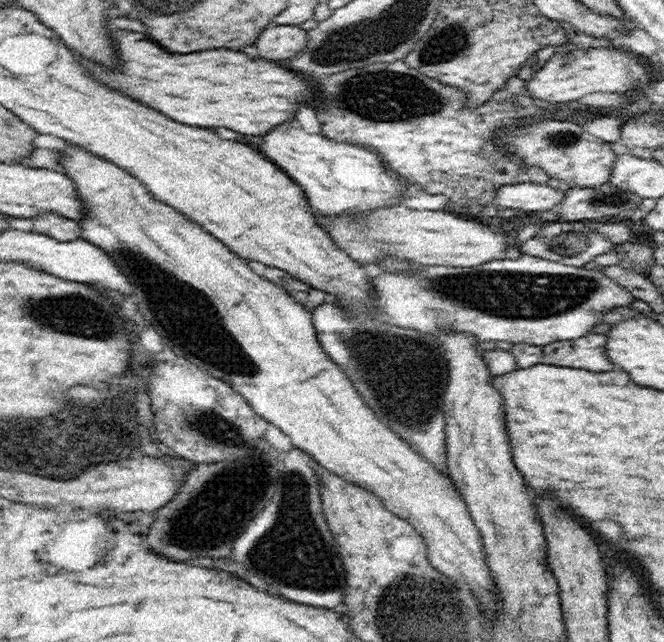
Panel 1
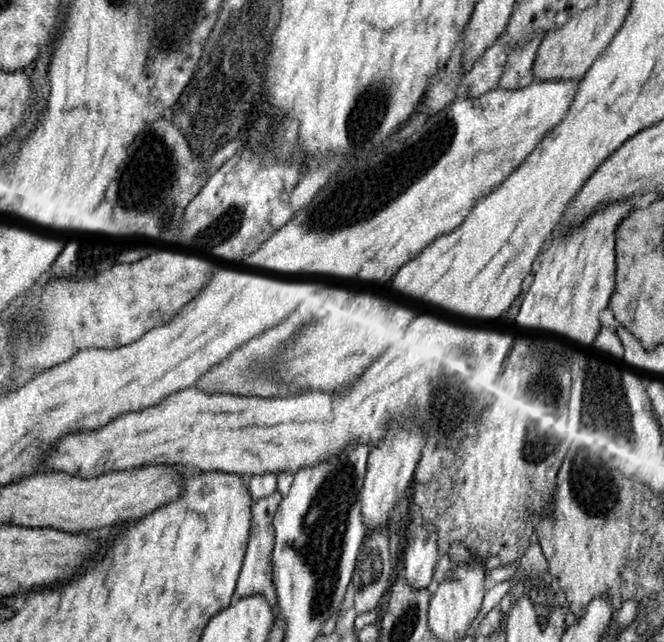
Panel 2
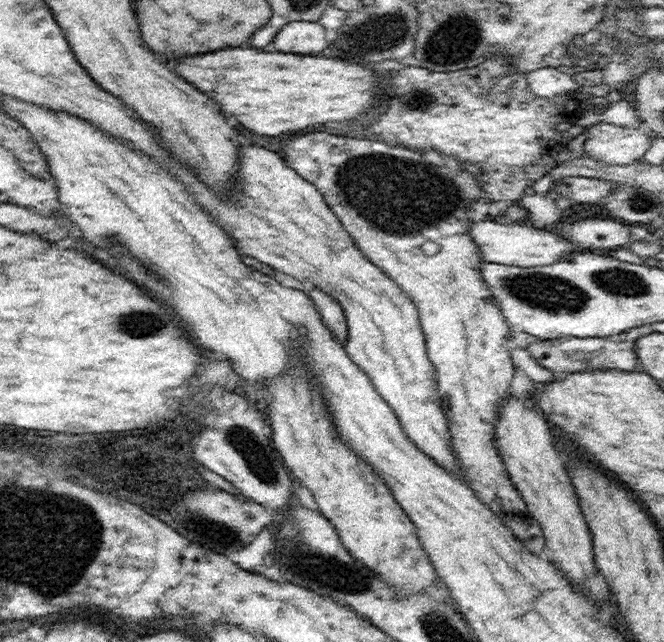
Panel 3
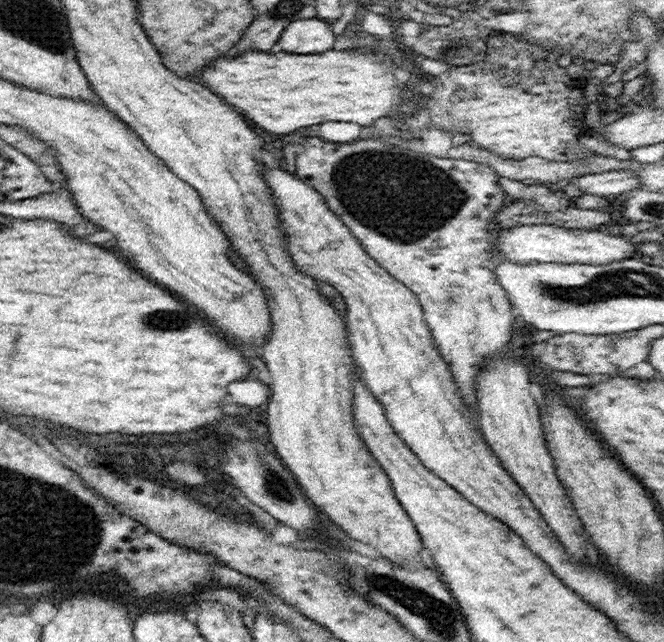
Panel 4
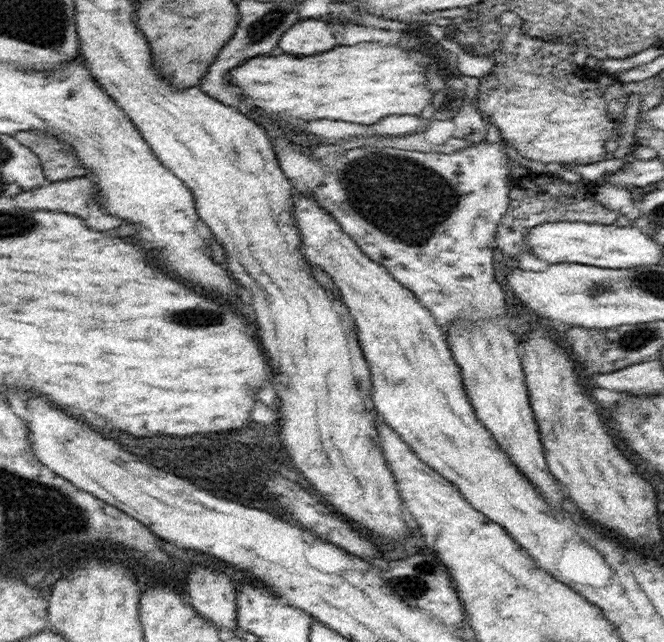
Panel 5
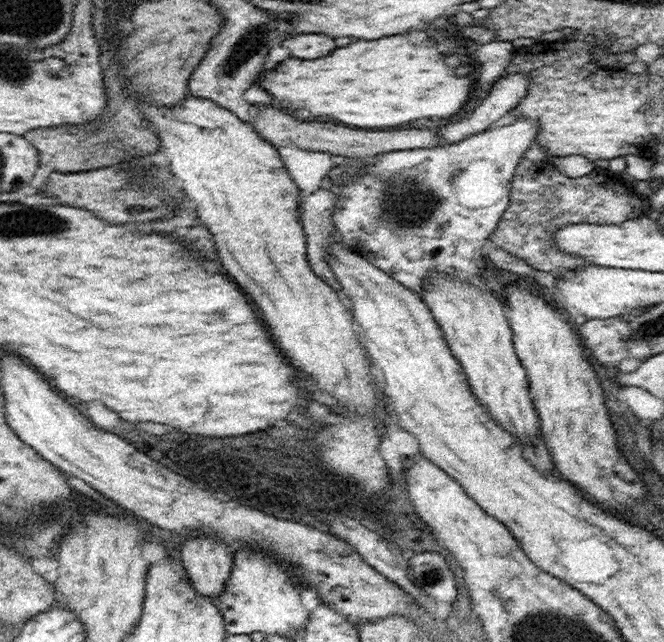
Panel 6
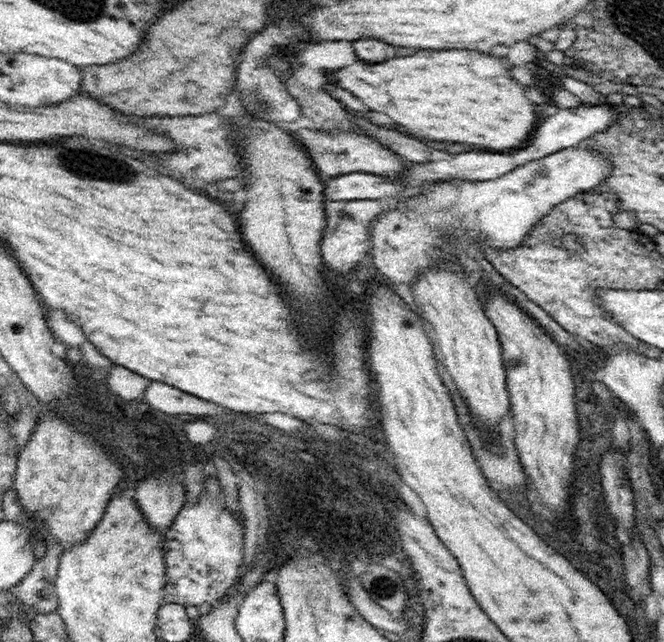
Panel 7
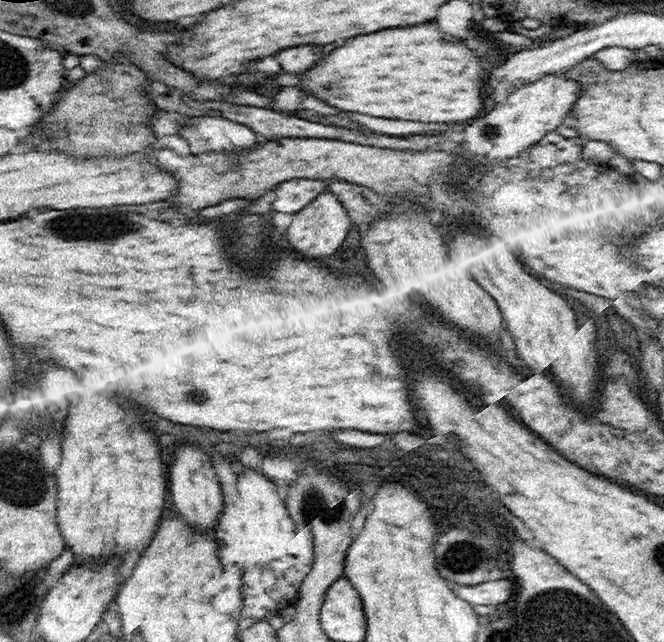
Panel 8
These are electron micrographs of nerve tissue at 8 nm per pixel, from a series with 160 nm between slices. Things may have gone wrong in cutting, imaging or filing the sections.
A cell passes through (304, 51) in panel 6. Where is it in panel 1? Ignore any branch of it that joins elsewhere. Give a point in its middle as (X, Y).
(277, 43)

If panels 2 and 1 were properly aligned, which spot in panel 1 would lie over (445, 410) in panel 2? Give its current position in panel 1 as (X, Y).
(414, 199)

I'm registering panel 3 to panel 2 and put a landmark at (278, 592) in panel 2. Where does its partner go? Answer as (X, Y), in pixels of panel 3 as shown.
(613, 326)

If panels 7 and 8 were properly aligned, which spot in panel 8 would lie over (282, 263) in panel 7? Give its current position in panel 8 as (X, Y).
(258, 283)

